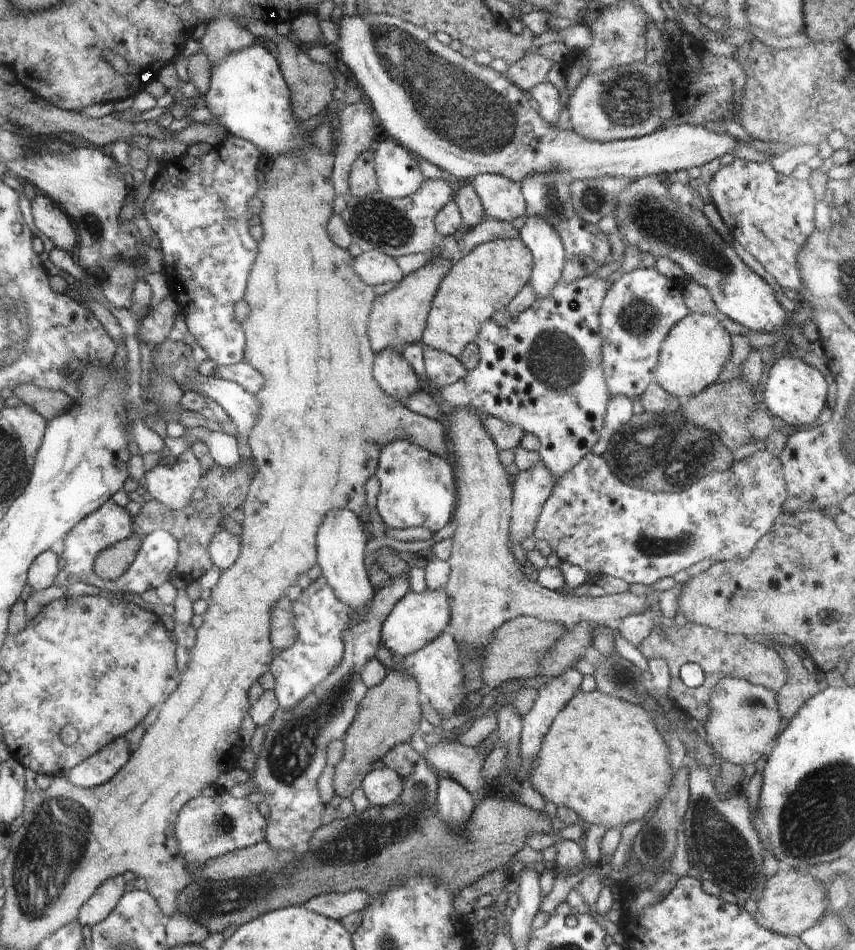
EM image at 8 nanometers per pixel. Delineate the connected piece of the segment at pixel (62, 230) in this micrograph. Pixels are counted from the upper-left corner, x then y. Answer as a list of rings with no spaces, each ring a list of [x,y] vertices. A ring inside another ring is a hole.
[[[38,193],[31,204],[36,228],[54,243],[55,248],[75,256],[79,235],[74,232],[68,216],[42,193]]]

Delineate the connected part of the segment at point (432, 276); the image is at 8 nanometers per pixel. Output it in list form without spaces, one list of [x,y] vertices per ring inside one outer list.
[[[434,257],[424,267],[405,276],[396,288],[375,296],[367,321],[367,336],[374,356],[387,347],[401,350],[406,345],[421,343],[431,303],[452,264],[448,260]]]

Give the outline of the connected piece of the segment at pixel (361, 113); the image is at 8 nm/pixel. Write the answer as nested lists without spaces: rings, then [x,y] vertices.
[[[359,101],[339,112],[339,138],[331,180],[336,195],[349,195],[349,175],[358,156],[374,146],[377,119],[370,106]]]

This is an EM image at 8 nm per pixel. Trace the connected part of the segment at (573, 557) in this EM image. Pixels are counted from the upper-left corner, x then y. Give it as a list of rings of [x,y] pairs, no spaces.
[[[767,450],[734,462],[732,468],[725,472],[710,472],[683,492],[658,494],[650,494],[649,491],[621,482],[602,455],[596,456],[590,452],[571,472],[556,480],[533,536],[538,541],[546,540],[560,560],[579,565],[588,575],[612,576],[629,585],[653,585],[704,558],[724,561],[746,559],[758,540],[771,530],[782,514],[782,502],[788,498],[779,458]]]

